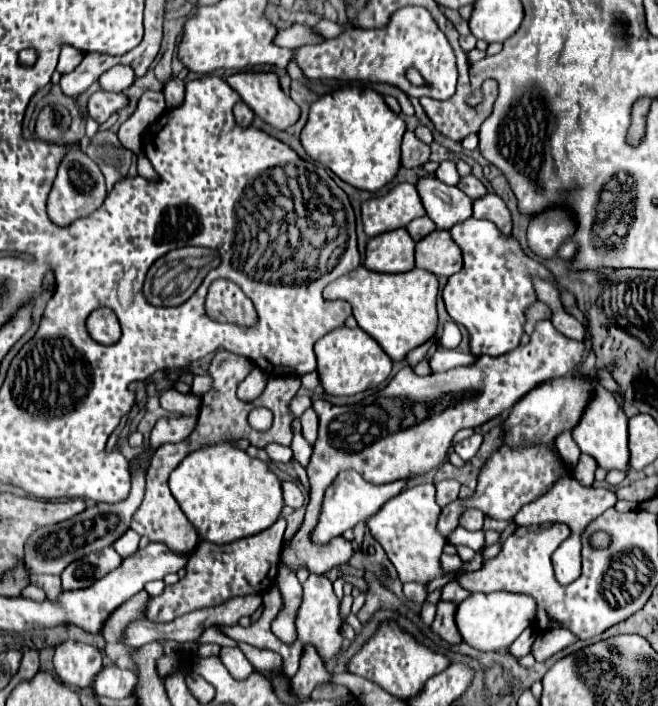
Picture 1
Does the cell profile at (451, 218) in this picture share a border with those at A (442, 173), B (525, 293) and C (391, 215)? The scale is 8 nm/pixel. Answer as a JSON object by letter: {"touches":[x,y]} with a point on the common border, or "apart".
{"A":{"touches":[443,182]},"B":{"touches":[461,221]},"C":{"touches":[421,199]}}

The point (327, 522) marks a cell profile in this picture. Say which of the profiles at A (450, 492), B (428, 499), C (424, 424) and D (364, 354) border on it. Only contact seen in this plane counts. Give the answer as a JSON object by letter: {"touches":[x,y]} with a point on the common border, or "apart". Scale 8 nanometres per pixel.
{"A":"apart","B":{"touches":[385,503]},"C":{"touches":[327,488]},"D":"apart"}

